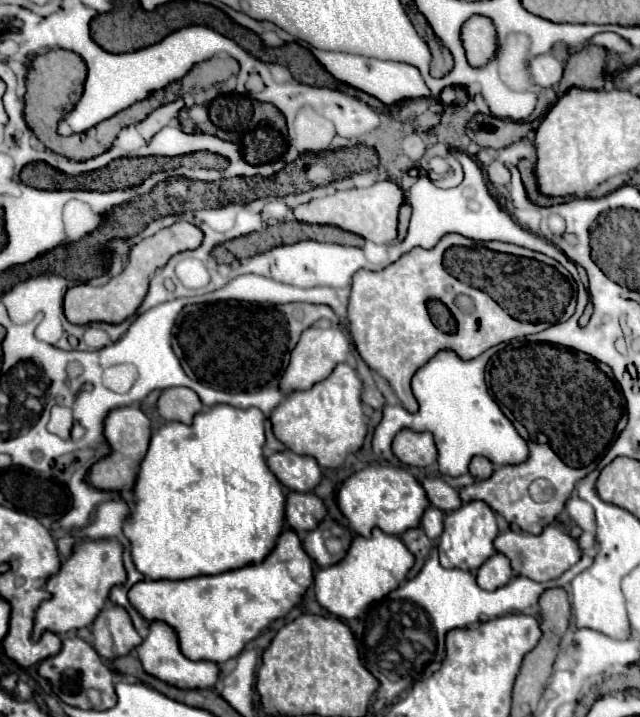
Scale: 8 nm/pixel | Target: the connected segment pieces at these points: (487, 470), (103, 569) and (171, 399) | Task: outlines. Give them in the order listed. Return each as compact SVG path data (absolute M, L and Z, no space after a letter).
M474 456L472 462L470 462L470 474L476 478L476 480L484 480L488 476L492 476L494 472L494 464L484 458L484 456Z
M88 540L76 544L72 556L62 562L60 572L46 582L46 590L52 596L44 600L36 610L34 636L38 638L42 632L64 634L70 630L90 626L98 616L98 612L102 610L110 590L116 584L124 582L126 582L126 570L122 564L122 546L116 540L98 540L98 542Z
M168 388L158 398L158 414L164 420L176 420L182 424L190 424L192 418L204 410L198 394L190 388Z

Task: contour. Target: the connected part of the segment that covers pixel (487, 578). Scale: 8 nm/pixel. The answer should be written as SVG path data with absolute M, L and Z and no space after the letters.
M504 554L490 556L478 570L478 586L484 590L496 590L504 586L512 578L512 566L510 560Z

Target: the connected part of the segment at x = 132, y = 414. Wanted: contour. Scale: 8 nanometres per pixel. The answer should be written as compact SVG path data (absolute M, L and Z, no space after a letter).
M138 406L114 408L104 420L104 438L110 446L110 454L96 460L88 472L86 482L102 492L128 492L136 482L136 472L150 442L150 420Z

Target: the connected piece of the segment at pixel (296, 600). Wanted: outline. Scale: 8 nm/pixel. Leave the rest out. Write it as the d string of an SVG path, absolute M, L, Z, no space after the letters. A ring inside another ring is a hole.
M284 530L276 540L274 550L260 564L248 564L216 576L196 576L188 580L142 580L128 590L128 600L140 612L140 616L144 616L144 620L162 620L174 628L180 640L180 652L184 652L184 656L190 660L210 660L222 664L236 658L244 646L252 642L270 622L286 616L294 606L298 606L310 584L312 560L304 552L296 532Z

